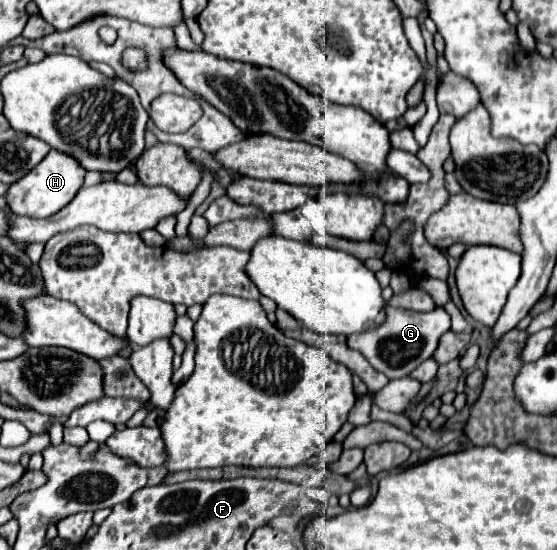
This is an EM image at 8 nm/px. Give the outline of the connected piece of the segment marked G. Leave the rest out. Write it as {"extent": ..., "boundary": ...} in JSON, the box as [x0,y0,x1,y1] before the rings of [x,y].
{"extent":[348,306,450,380],"boundary":[[[388,306],[388,318],[384,318],[384,322],[376,326],[376,330],[368,330],[366,334],[352,334],[352,338],[348,338],[348,346],[362,352],[374,370],[380,370],[390,380],[396,380],[408,376],[416,366],[420,366],[426,358],[430,358],[438,346],[440,336],[448,330],[450,330],[450,316],[440,306],[432,312],[396,310]]]}

